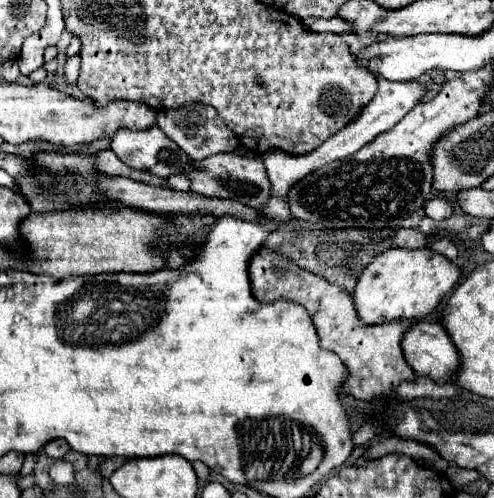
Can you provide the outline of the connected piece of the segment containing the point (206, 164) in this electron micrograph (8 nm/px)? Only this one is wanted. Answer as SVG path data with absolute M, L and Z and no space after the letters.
M221 152L209 156L207 160L195 160L187 164L187 172L183 172L191 180L191 190L209 198L229 198L237 200L251 208L261 208L271 196L271 184L263 166L261 156L247 152L239 156L237 152Z

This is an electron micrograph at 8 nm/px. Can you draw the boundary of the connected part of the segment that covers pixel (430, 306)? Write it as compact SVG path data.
M393 248L375 256L375 260L361 272L353 300L359 318L367 324L383 324L397 318L423 320L457 286L459 278L461 270L439 252L429 248Z

